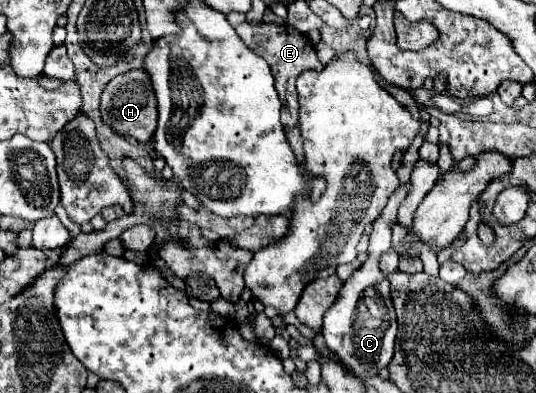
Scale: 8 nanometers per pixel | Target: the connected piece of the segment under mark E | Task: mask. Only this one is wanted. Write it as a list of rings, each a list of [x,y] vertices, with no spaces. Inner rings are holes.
[[[239,24],[237,28],[237,34],[241,36],[241,40],[245,42],[247,48],[251,48],[257,56],[261,56],[271,72],[273,72],[273,78],[275,78],[275,88],[279,92],[279,98],[281,98],[281,124],[287,128],[287,126],[295,126],[297,124],[297,110],[299,110],[299,104],[297,104],[297,90],[295,90],[295,80],[297,76],[303,72],[303,70],[321,70],[323,64],[319,62],[317,54],[315,54],[315,48],[313,44],[309,42],[309,38],[301,32],[295,32],[291,28],[286,28],[283,25],[276,24]]]

